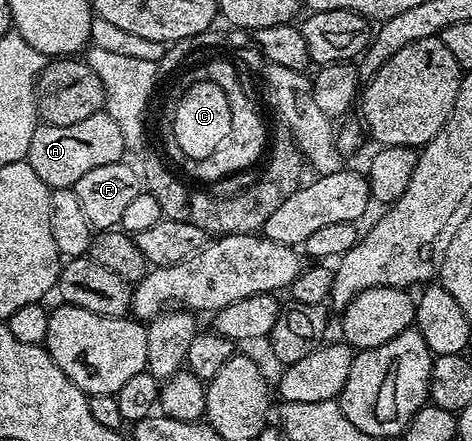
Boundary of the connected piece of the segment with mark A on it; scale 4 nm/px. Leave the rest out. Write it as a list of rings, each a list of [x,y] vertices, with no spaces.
[[[106,112],[88,116],[77,124],[49,126],[39,124],[33,132],[29,143],[26,161],[41,176],[41,180],[52,190],[60,190],[66,186],[74,188],[77,180],[85,176],[85,172],[93,172],[93,168],[101,168],[101,164],[113,164],[120,161],[128,153],[125,139],[121,136],[118,121]]]

